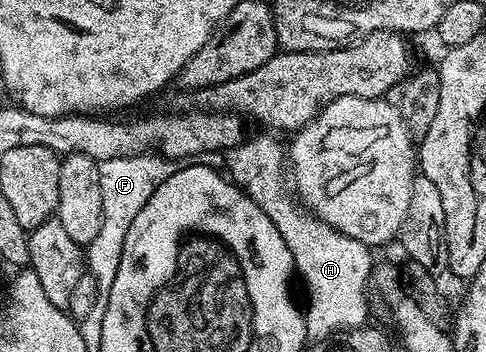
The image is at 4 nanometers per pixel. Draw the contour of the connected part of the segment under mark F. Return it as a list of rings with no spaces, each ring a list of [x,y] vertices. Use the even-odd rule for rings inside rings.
[[[154,152],[99,162],[101,231],[97,231],[97,239],[85,247],[85,269],[94,277],[100,295],[107,294],[113,287],[113,279],[117,279],[117,267],[121,267],[121,251],[125,247],[125,235],[129,235],[129,223],[133,223],[137,211],[149,203],[149,195],[153,195],[153,191],[157,191],[157,187],[161,187],[172,172],[172,162]]]

